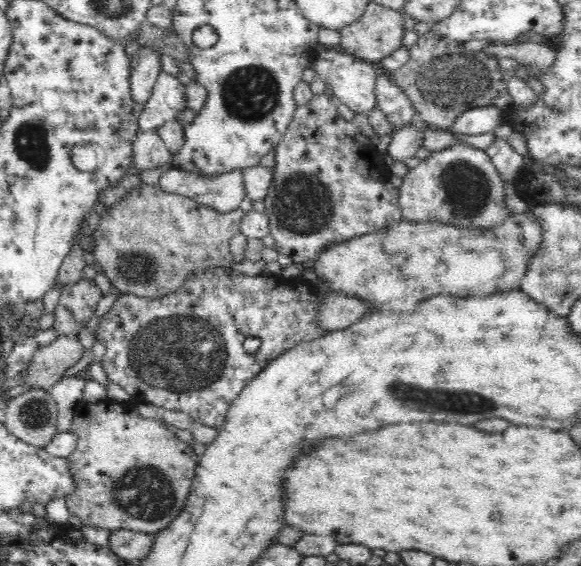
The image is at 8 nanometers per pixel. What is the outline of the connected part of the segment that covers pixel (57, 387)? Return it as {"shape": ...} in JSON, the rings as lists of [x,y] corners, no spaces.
{"shape":[[[75,375],[62,377],[48,389],[48,394],[56,403],[58,409],[58,422],[56,423],[56,433],[68,431],[70,418],[73,415],[76,403],[82,399],[82,391],[86,380],[83,376]]]}

